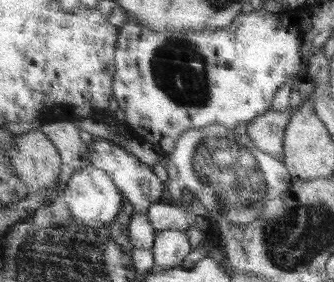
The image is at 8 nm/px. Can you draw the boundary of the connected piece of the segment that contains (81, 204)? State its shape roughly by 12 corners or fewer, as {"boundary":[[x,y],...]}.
{"boundary":[[89,165],[68,180],[64,200],[89,228],[117,217],[123,193]]}

